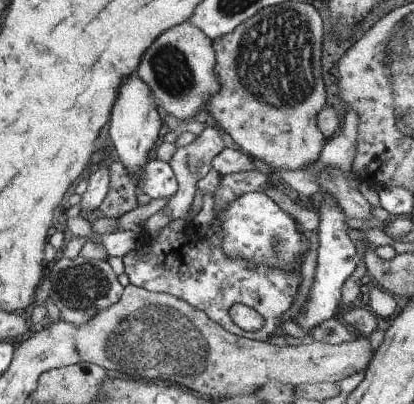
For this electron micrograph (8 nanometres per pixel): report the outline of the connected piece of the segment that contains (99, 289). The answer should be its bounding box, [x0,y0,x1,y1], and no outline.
[48,255,124,328]

